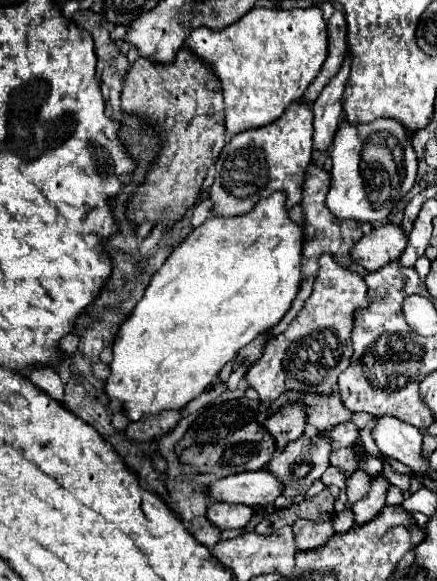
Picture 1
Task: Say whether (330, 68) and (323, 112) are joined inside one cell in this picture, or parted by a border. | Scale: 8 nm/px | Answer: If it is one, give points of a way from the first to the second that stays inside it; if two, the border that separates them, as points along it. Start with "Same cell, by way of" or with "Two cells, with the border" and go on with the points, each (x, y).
Two cells, with the border (311, 103), (318, 99), (326, 84), (329, 84), (330, 80), (337, 75), (338, 70), (346, 59), (347, 51), (349, 51)

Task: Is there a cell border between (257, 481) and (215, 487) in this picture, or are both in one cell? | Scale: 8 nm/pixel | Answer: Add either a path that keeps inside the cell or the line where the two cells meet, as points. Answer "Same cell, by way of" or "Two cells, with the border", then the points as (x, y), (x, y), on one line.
Same cell, by way of (244, 492)

